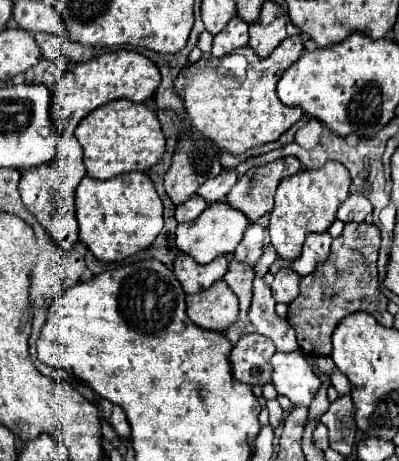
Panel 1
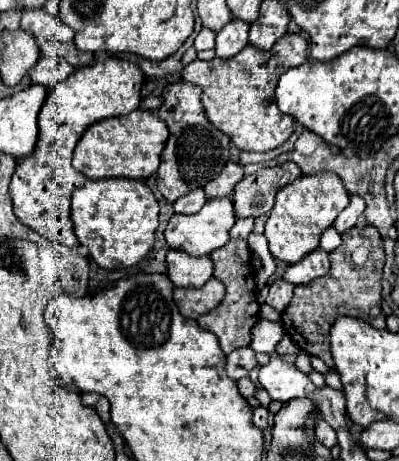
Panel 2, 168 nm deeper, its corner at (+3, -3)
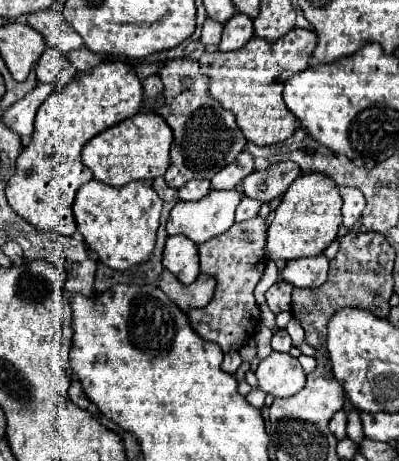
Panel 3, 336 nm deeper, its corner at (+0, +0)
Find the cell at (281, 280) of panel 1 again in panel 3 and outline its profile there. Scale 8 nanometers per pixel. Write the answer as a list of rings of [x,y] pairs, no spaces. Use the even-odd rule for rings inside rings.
[[[277,281],[273,287],[269,287],[265,293],[269,309],[273,313],[289,311],[291,309],[291,291],[293,291],[293,287],[287,281]]]

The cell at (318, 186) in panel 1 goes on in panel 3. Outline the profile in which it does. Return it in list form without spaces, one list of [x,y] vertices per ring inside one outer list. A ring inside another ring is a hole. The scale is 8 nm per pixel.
[[[303,173],[295,179],[285,195],[281,197],[279,207],[275,209],[269,229],[267,229],[267,257],[269,259],[299,259],[315,257],[327,249],[327,245],[337,237],[341,225],[341,193],[337,183],[325,173]]]

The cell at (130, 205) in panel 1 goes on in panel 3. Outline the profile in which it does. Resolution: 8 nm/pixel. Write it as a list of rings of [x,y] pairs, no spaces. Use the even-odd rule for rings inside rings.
[[[91,179],[77,191],[73,215],[79,233],[83,235],[89,249],[99,255],[99,261],[111,269],[123,271],[149,259],[155,247],[161,207],[161,197],[143,181],[131,181],[123,187],[109,187],[97,179]]]

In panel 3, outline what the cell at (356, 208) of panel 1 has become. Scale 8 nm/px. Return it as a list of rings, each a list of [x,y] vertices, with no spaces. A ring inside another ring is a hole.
[[[341,187],[341,195],[343,195],[343,227],[353,229],[353,225],[361,219],[361,213],[365,209],[365,197],[361,195],[359,189],[351,189],[351,187]]]

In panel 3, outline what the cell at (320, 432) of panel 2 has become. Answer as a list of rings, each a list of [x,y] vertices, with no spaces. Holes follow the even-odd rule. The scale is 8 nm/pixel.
[[[337,411],[337,413],[333,415],[333,419],[329,421],[329,431],[331,431],[337,439],[345,439],[345,437],[347,437],[345,427],[347,427],[347,413],[345,413],[345,411]]]

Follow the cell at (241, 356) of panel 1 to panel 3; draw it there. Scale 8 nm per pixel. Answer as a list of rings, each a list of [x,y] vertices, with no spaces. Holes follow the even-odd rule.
[[[237,351],[225,353],[225,359],[223,359],[223,371],[227,371],[227,373],[235,373],[239,365],[241,365],[241,357],[239,357]]]

